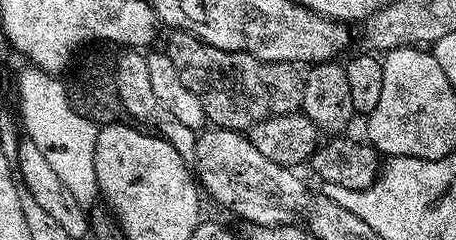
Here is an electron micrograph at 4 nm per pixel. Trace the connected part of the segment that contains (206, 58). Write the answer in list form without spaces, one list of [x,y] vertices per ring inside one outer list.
[[[174,31],[164,45],[168,59],[180,74],[180,83],[200,99],[206,120],[219,129],[248,131],[256,123],[276,115],[297,113],[304,99],[304,73],[288,61],[265,61],[247,53],[224,51],[212,47],[190,33]]]

